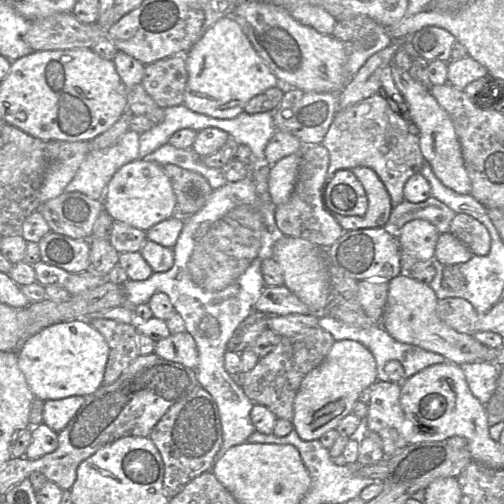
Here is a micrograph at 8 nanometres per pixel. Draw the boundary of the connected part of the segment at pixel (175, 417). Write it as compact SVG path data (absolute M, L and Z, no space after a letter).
M198 384L185 398L166 411L153 427L149 438L155 444L164 463L164 490L169 498L174 497L192 479L210 471L217 459L223 438L214 398Z

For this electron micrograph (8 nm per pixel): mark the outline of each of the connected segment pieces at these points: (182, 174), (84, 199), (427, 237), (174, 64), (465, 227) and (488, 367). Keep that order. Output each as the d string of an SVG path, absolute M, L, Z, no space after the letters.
M173 164L163 166L176 195L176 214L190 217L203 208L213 192L209 182L200 174Z
M63 192L42 203L38 211L52 232L72 239L89 240L103 209L103 201L91 199L80 192Z
M421 219L412 220L395 234L401 250L420 263L432 263L440 235L433 224Z
M174 55L145 65L142 87L162 109L184 103L188 80L184 55Z
M468 214L455 215L450 224L450 233L476 256L485 256L490 252L491 237L487 228Z
M478 361L460 367L473 395L486 405L496 391L500 366L490 361Z

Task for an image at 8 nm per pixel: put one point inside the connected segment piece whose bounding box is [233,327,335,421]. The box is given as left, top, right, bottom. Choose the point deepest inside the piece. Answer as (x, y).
(274, 381)

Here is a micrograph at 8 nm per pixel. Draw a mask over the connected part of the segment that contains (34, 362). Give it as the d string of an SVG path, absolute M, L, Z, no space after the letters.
M71 320L52 324L30 337L17 352L18 366L36 398L47 401L88 396L103 385L109 347L90 322Z

